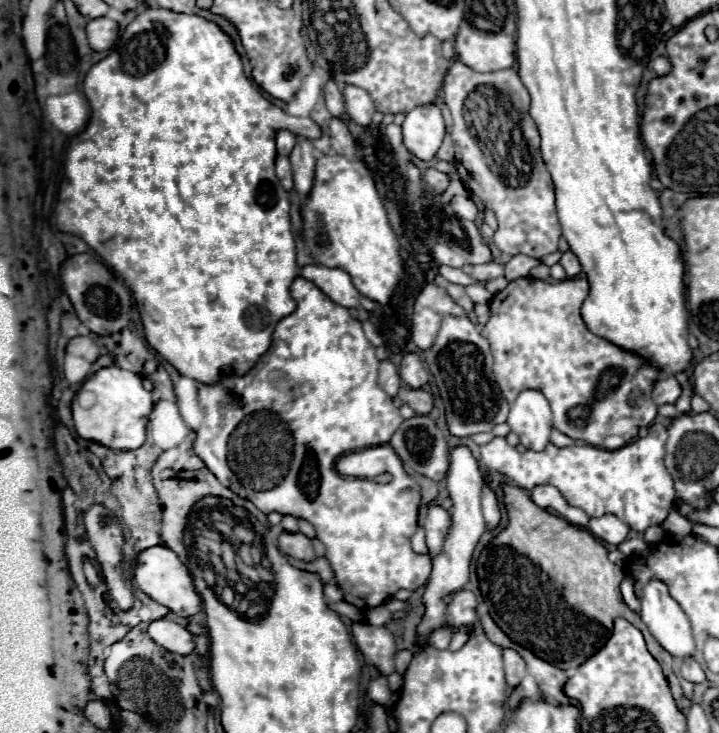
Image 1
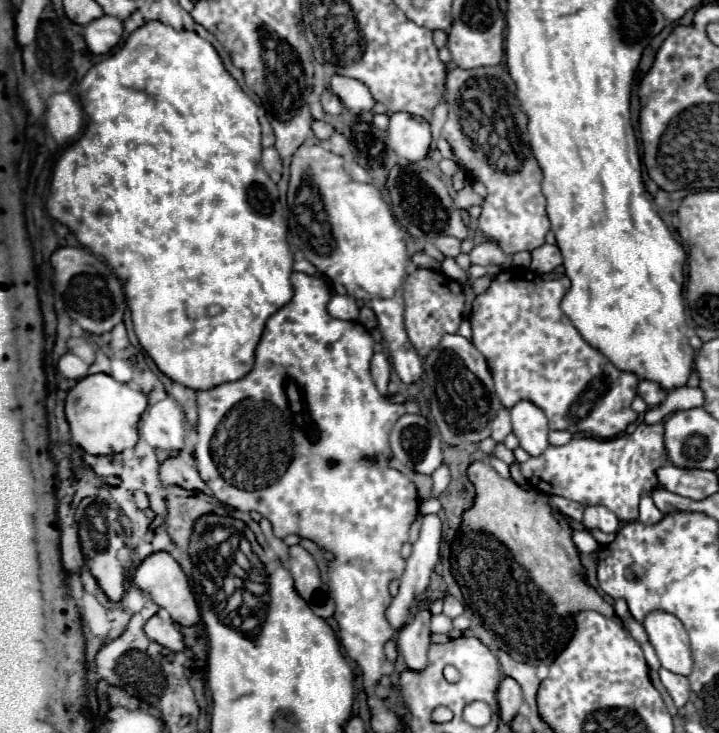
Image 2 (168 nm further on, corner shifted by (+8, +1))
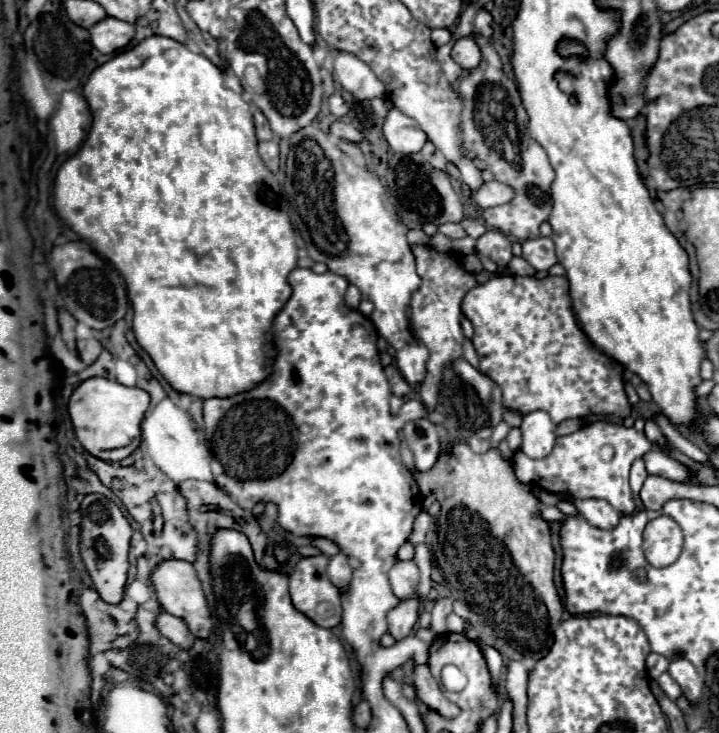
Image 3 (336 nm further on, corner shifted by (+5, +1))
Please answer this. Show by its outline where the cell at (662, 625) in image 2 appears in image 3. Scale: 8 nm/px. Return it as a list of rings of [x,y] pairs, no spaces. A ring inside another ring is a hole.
[[[677,657],[669,663],[669,675],[679,683],[683,697],[691,705],[697,705],[703,695],[703,675],[693,667],[693,663],[683,657]]]

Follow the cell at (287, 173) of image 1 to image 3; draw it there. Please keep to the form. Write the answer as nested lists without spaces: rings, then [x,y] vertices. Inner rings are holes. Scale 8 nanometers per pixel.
[[[261,141],[259,143],[259,155],[265,161],[265,165],[277,173],[279,169],[279,145],[275,141]]]

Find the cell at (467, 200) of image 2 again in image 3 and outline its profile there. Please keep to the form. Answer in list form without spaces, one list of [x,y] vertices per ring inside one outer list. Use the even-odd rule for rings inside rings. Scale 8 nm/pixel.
[[[489,181],[481,187],[481,191],[477,191],[473,197],[475,197],[475,203],[483,209],[487,207],[495,207],[495,205],[503,205],[507,203],[509,199],[513,199],[513,189],[505,183],[499,183],[499,181]]]

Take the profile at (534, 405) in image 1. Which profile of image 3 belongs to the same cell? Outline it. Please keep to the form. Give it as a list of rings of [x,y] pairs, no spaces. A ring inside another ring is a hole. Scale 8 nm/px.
[[[533,411],[523,417],[521,423],[523,445],[521,451],[531,459],[543,459],[551,453],[557,439],[557,425],[545,411]]]

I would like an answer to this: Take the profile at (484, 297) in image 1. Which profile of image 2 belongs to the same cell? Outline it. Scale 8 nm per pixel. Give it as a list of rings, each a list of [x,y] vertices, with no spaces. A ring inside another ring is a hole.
[[[444,259],[444,263],[442,263],[442,271],[444,271],[450,279],[458,281],[460,285],[466,285],[466,283],[468,283],[468,275],[458,267],[458,263],[456,263],[454,259]]]

